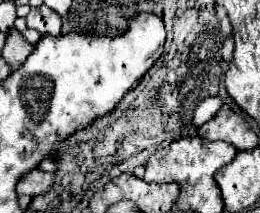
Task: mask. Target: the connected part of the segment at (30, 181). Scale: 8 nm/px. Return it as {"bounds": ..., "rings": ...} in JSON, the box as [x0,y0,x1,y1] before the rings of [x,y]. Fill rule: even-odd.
{"bounds":[16,170,54,196],"rings":[[[30,170],[30,174],[24,176],[24,178],[20,178],[20,182],[16,184],[16,192],[18,192],[18,196],[20,196],[20,194],[22,194],[22,196],[24,196],[24,194],[26,194],[26,196],[36,196],[36,194],[40,194],[40,192],[44,192],[44,190],[50,188],[52,178],[54,178],[52,172]]]}

